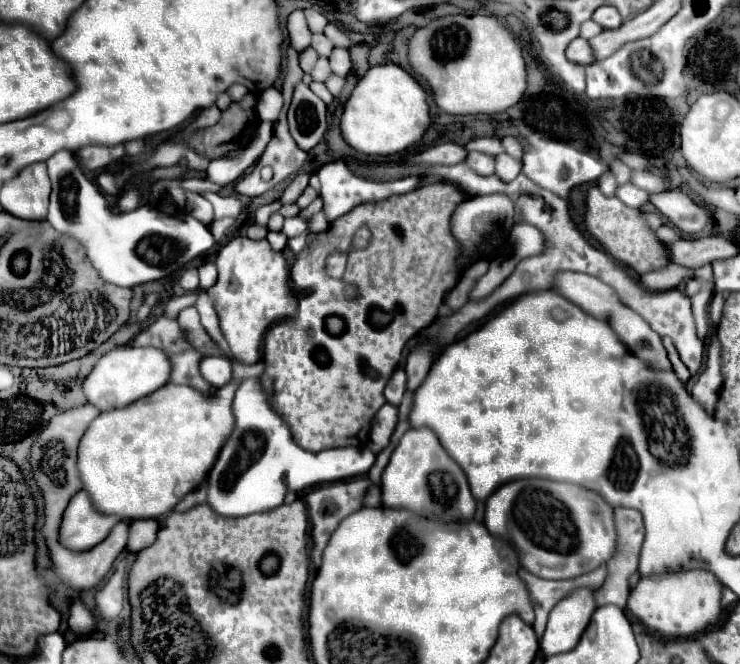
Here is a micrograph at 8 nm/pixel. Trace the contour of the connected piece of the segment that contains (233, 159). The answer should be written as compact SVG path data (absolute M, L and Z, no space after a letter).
M261 122L261 128L257 130L257 134L251 138L251 142L239 150L233 150L231 154L225 154L223 158L211 160L209 168L207 168L207 180L225 186L233 180L237 180L245 168L253 166L255 160L263 154L267 142L271 140L271 132L273 132L273 124L271 122Z

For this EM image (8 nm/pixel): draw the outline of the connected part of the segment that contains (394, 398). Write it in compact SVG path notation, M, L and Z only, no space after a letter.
M395 370L393 376L389 378L387 386L385 386L385 399L389 404L393 404L393 406L401 404L401 398L403 398L403 394L407 390L407 384L405 384L407 378L405 376L407 376L405 370Z

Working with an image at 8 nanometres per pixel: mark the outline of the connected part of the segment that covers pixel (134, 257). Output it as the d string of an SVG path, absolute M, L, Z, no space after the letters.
M67 150L49 158L47 168L53 184L47 222L51 222L59 234L77 240L93 268L109 284L133 288L165 278L215 244L209 228L187 214L169 216L147 204L131 212L115 214L99 188L83 176L81 168L73 160L73 154Z

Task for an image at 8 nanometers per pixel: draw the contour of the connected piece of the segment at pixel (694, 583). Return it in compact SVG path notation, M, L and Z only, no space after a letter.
M687 570L681 574L665 574L663 578L641 578L629 594L627 608L649 632L659 632L669 638L685 638L699 634L709 624L717 622L721 614L721 588L723 584L719 584L709 570Z

